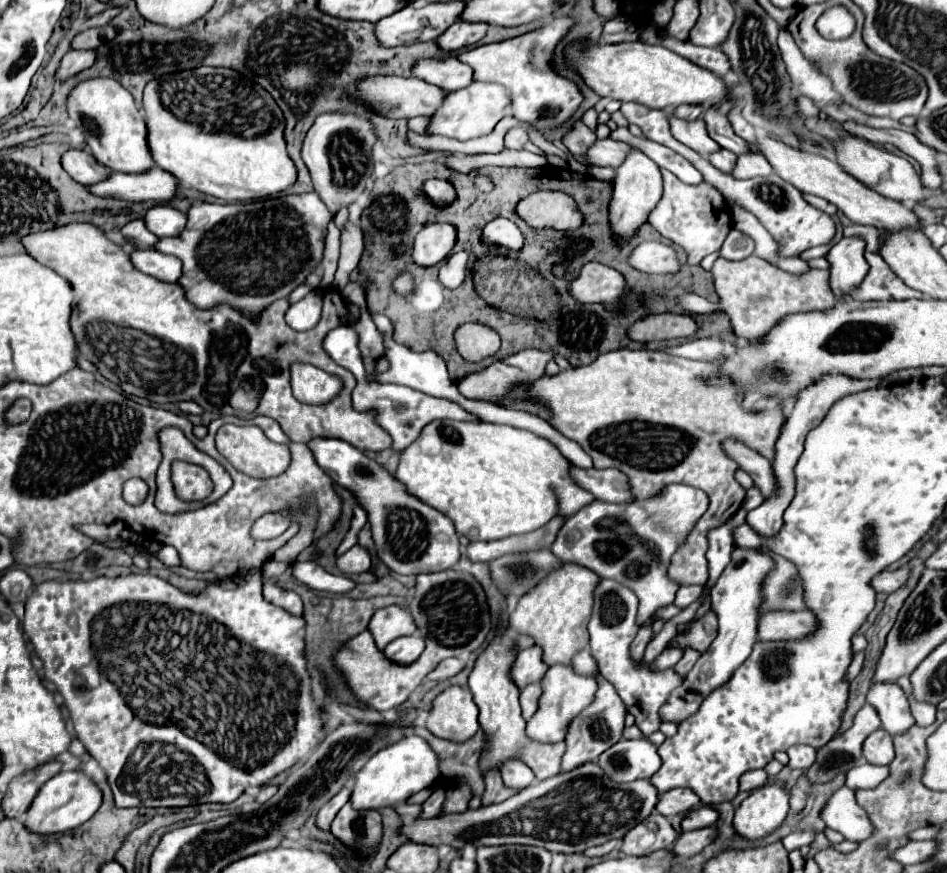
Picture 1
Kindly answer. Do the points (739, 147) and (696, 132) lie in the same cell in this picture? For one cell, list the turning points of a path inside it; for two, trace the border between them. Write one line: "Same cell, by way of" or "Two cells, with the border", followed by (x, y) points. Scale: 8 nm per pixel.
Two cells, with the border (703, 117), (704, 122), (706, 122), (707, 131), (710, 135), (710, 138), (712, 138), (712, 140), (715, 140), (721, 146), (721, 148)

